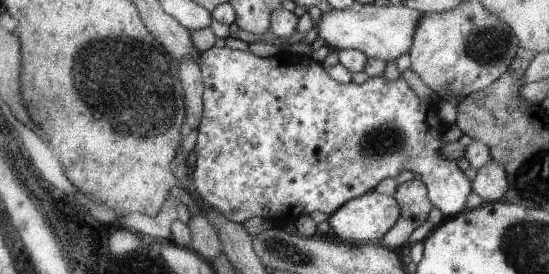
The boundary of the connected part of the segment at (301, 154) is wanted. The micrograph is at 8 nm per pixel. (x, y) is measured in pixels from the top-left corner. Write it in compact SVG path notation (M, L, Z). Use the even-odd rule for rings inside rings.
M214 45L208 50L200 52L200 66L204 74L204 111L195 147L197 159L195 159L195 169L192 171L194 188L211 207L225 214L227 219L243 224L247 219L259 216L283 227L288 222L295 222L300 215L309 215L313 211L322 211L325 215L331 215L335 210L339 210L345 202L372 192L380 181L389 179L389 177L395 179L402 171L412 171L419 177L426 185L432 207L440 209L445 219L454 218L464 213L472 183L463 174L463 170L459 168L456 160L442 155L446 144L444 131L447 126L444 120L440 118L434 103L421 101L402 75L394 80L388 80L384 75L378 75L368 77L363 84L355 84L352 81L340 84L328 74L321 63L303 54L293 54L285 51L278 52L268 58L261 58L249 50L234 50L227 46L219 48Z

